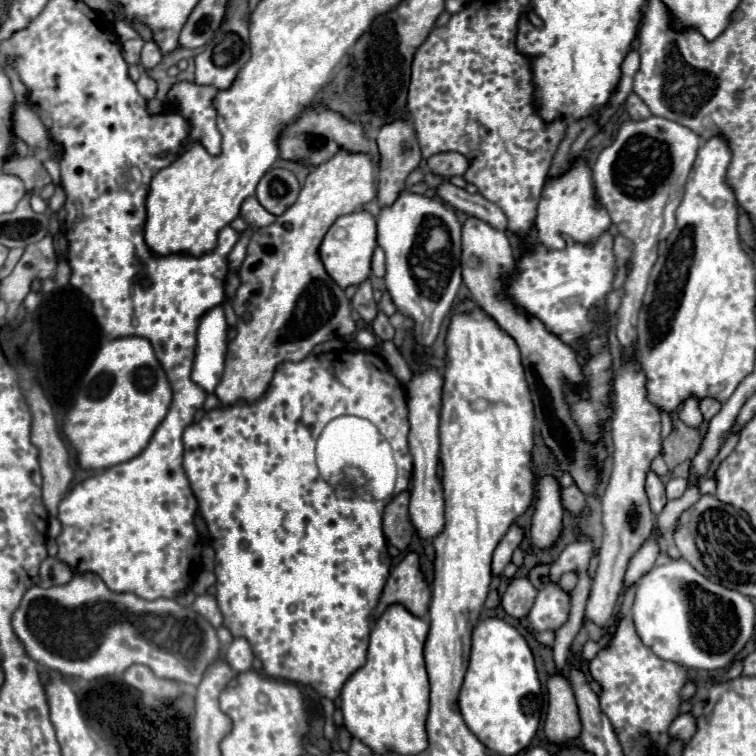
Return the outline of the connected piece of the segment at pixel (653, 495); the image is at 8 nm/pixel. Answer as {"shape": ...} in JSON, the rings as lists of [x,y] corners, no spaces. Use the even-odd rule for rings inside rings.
{"shape":[[[648,472],[648,478],[646,478],[646,492],[648,492],[650,504],[652,504],[652,512],[658,516],[658,514],[662,512],[662,508],[666,506],[666,492],[664,492],[662,480],[660,480],[654,472]]]}

